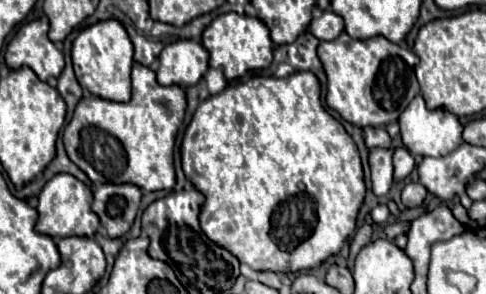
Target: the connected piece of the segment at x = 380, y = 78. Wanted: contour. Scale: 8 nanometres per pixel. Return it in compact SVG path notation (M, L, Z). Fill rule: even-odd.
M347 32L339 38L319 44L319 58L327 74L327 106L341 114L353 126L387 126L397 122L399 114L409 106L411 98L419 94L415 66L419 58L399 44L383 36L369 40L353 40ZM407 94L407 98L405 98Z

